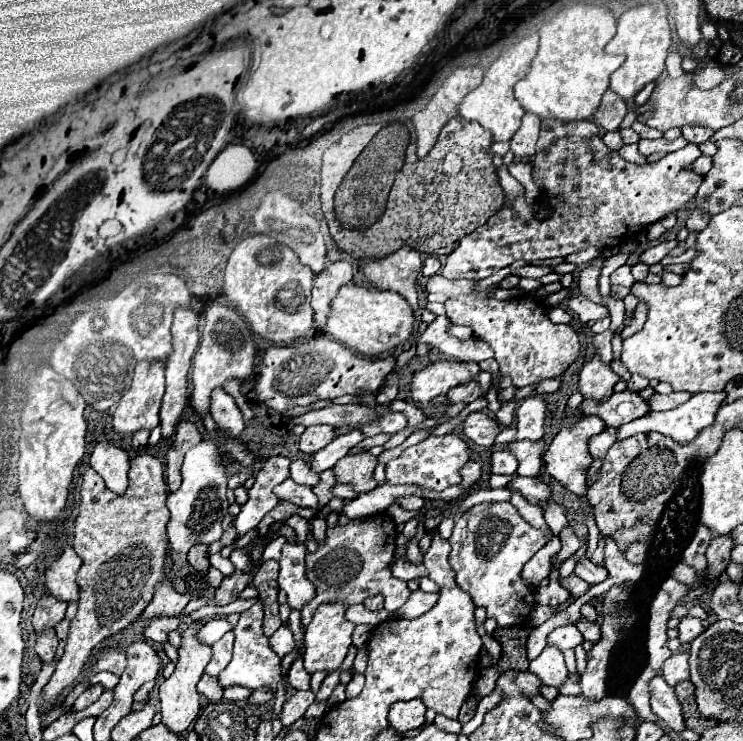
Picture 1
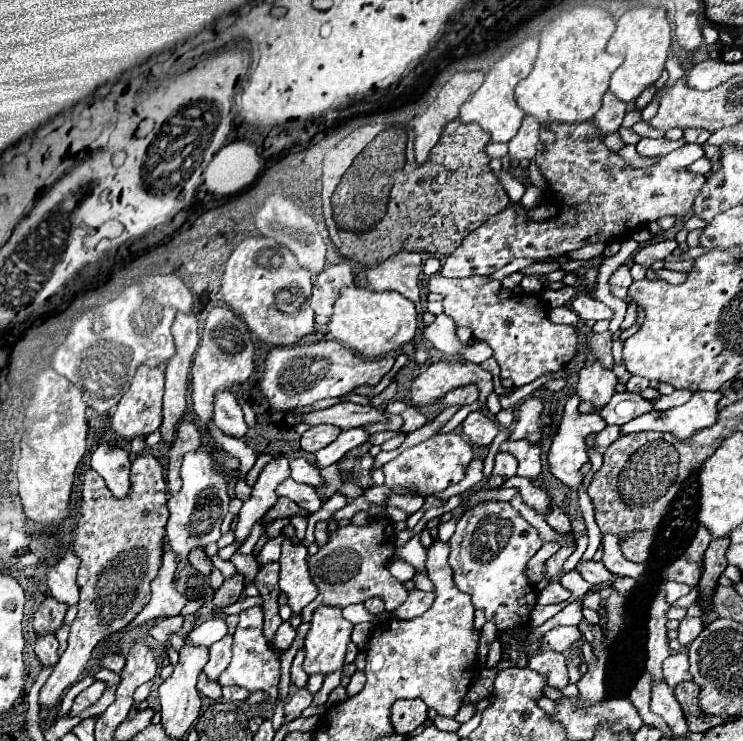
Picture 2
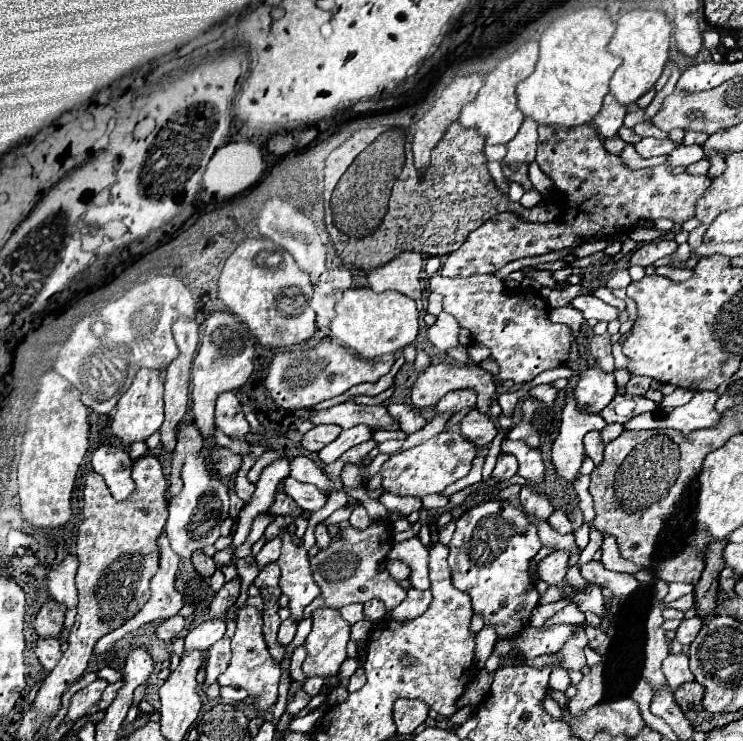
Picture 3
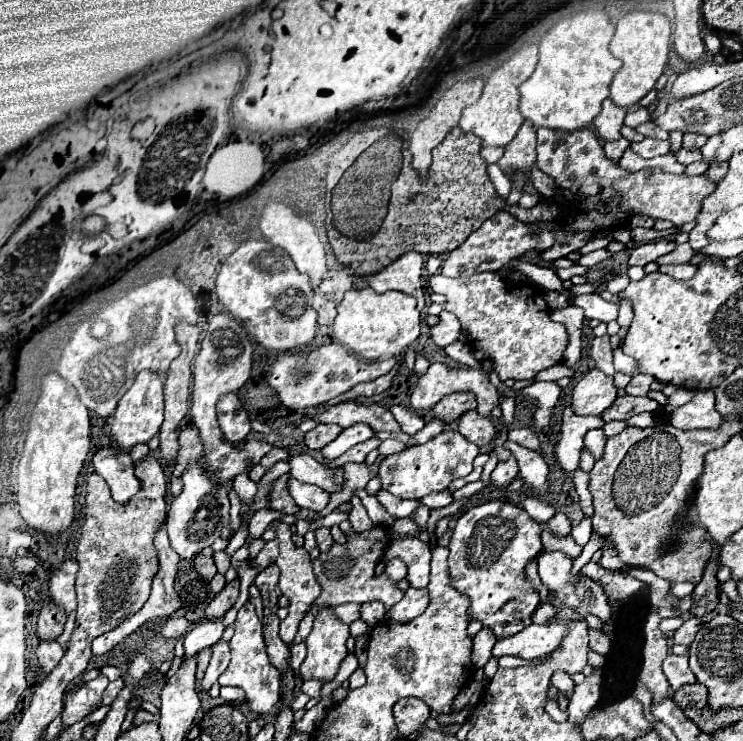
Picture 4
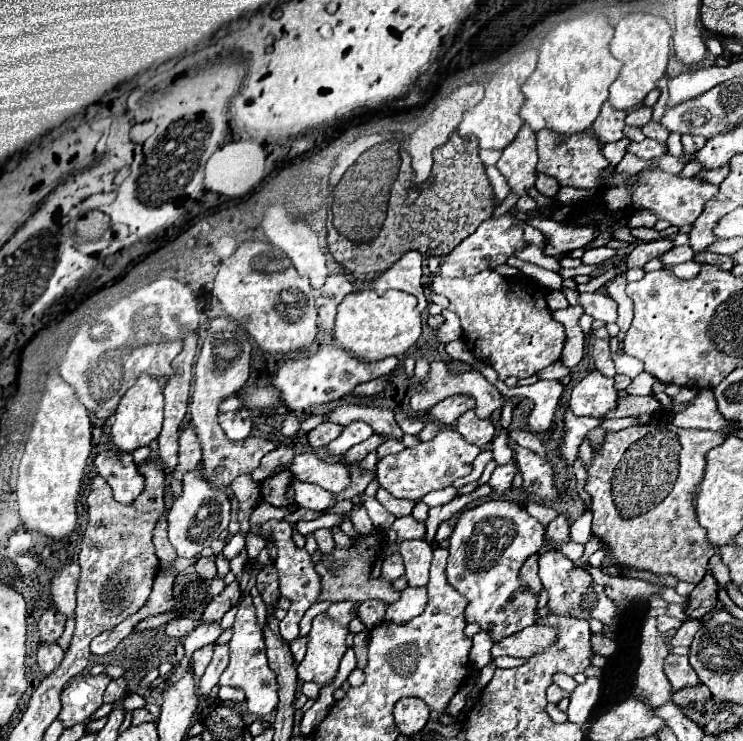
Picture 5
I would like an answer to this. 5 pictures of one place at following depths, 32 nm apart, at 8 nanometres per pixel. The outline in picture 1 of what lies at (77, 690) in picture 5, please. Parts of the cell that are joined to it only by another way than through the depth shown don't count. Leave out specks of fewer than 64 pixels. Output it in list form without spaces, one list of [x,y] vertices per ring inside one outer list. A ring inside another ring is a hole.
[[[94,684],[94,686],[86,688],[86,690],[76,698],[76,702],[74,702],[74,706],[72,706],[72,712],[80,712],[80,710],[88,708],[90,704],[94,704],[94,702],[100,698],[102,692],[104,692],[104,688],[102,688],[100,684]]]

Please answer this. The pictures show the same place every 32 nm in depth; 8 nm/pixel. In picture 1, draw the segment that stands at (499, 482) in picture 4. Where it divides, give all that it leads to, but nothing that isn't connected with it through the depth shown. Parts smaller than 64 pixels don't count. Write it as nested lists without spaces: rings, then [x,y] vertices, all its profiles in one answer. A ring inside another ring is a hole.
[[[498,450],[492,454],[492,474],[514,476],[518,468],[518,460],[508,450]]]

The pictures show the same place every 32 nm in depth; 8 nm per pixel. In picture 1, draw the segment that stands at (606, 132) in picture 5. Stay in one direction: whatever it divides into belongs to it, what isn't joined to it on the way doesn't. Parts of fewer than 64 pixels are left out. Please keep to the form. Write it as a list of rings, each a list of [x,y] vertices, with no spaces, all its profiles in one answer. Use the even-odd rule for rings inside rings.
[[[606,90],[606,94],[602,96],[602,104],[598,108],[598,112],[594,114],[594,122],[604,130],[604,132],[614,132],[620,128],[620,122],[626,114],[626,104],[620,96],[616,96],[614,92]]]

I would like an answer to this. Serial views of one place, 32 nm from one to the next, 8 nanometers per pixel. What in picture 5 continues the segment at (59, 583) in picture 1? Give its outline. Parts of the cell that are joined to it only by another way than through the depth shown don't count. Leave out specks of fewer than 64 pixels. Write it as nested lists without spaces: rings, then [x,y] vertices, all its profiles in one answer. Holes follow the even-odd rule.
[[[66,564],[60,574],[52,580],[52,598],[56,602],[58,612],[62,612],[66,618],[74,616],[76,608],[76,586],[80,578],[80,566],[78,564]]]

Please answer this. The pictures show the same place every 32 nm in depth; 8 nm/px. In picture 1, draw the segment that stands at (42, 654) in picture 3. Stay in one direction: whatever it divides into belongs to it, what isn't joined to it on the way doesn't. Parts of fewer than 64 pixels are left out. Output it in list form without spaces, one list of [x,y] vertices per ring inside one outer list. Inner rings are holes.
[[[46,628],[44,632],[38,634],[34,650],[36,650],[36,654],[40,656],[40,660],[42,660],[44,664],[54,662],[56,648],[58,648],[58,638],[56,638],[56,632],[54,632],[52,628]]]

